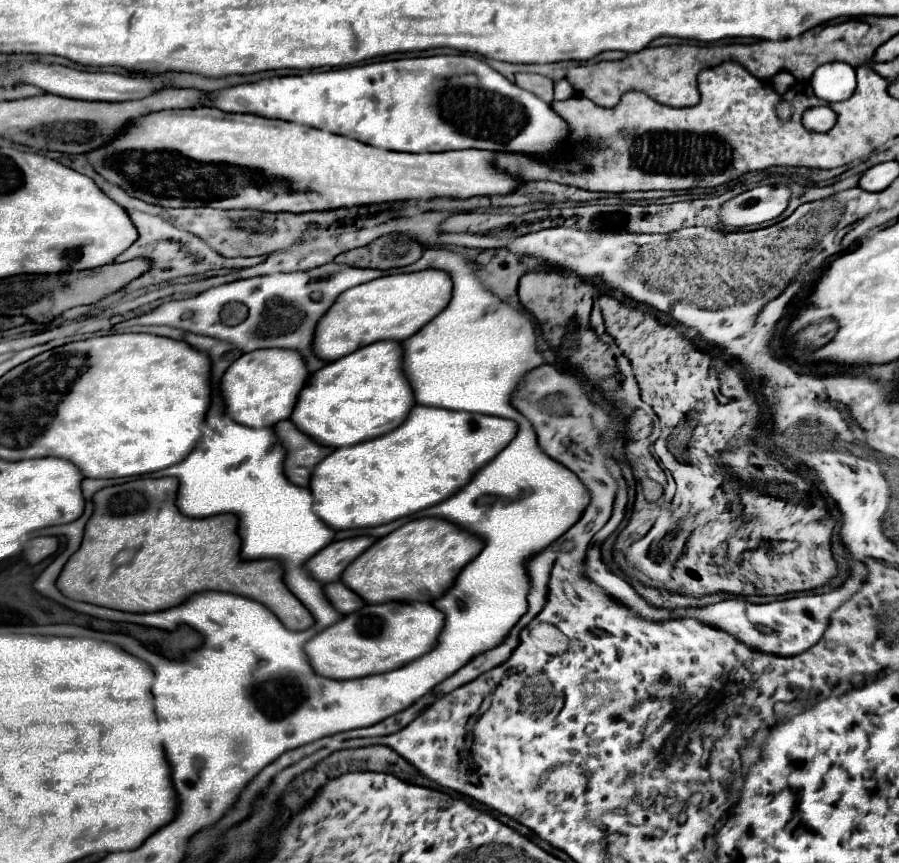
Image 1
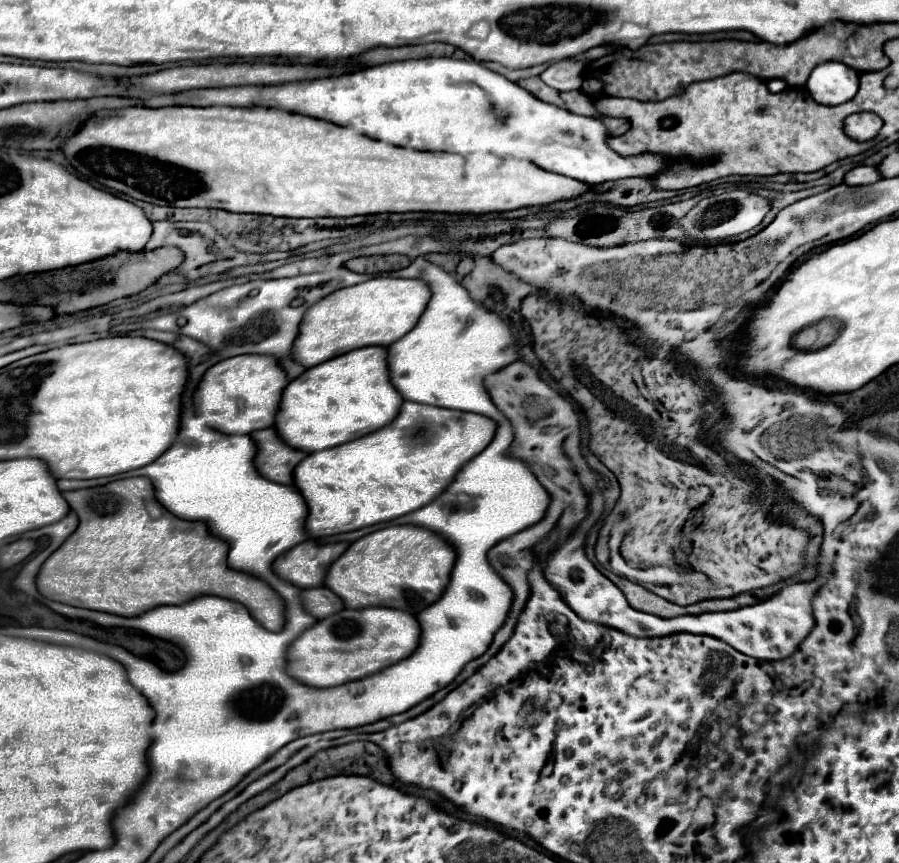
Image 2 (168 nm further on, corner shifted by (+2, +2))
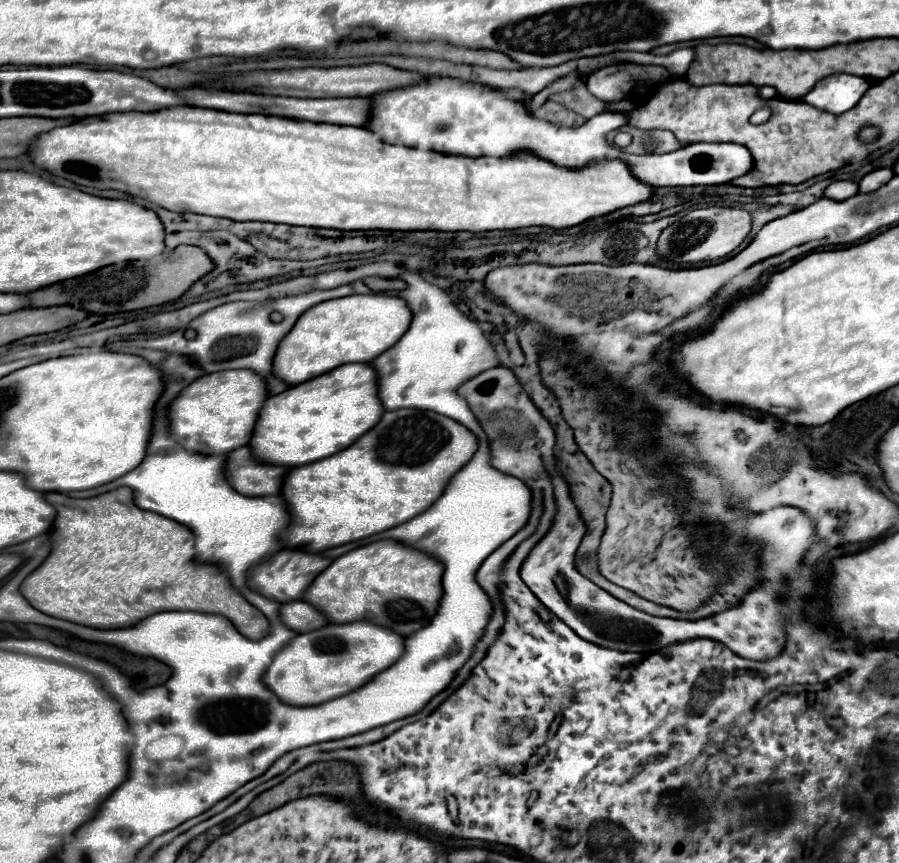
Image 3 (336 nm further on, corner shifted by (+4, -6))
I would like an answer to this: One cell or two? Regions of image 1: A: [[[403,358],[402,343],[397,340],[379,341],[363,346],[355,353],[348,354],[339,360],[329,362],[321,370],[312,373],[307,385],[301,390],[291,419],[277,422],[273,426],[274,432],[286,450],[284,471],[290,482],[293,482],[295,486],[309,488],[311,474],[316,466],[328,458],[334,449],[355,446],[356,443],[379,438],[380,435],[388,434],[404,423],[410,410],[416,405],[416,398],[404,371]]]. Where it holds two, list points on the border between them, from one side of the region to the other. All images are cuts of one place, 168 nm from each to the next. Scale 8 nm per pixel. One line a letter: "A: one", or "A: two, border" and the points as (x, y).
A: two, border (291, 418), (301, 430), (314, 440), (334, 448)

